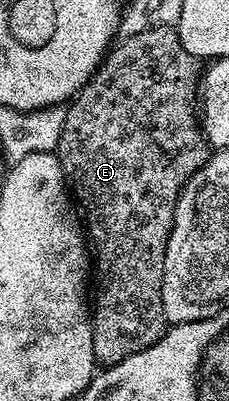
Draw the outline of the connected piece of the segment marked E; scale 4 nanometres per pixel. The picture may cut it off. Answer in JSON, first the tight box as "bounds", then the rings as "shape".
{"bounds":[55,26,210,367],"shape":[[[147,26],[142,32],[129,34],[123,39],[124,43],[113,45],[105,54],[100,67],[92,74],[75,98],[67,103],[62,124],[62,136],[58,136],[55,156],[60,162],[64,173],[65,183],[70,187],[71,197],[75,205],[82,211],[82,222],[86,227],[86,238],[90,243],[91,253],[94,255],[94,305],[90,310],[92,320],[92,343],[94,356],[99,365],[110,367],[120,363],[126,356],[152,347],[164,334],[166,319],[162,304],[162,276],[164,275],[164,261],[166,260],[166,244],[174,224],[174,208],[183,188],[207,164],[210,157],[210,147],[198,121],[198,83],[202,77],[201,59],[190,56],[186,48],[182,48],[179,36],[171,26]]]}

